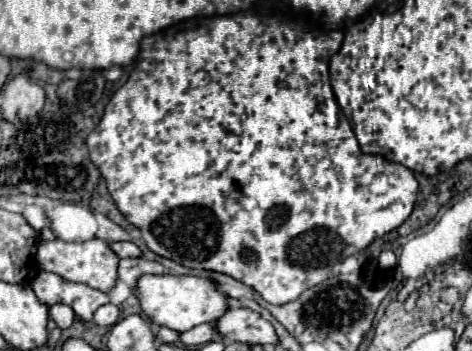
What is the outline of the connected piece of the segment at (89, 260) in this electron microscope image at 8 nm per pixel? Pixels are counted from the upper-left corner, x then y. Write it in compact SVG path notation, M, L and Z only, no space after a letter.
M60 239L40 241L36 259L44 271L56 273L62 279L68 279L74 283L88 283L90 287L96 287L104 293L108 293L116 285L116 279L118 279L120 257L102 239L90 239L90 241L82 241L82 243L64 243Z

